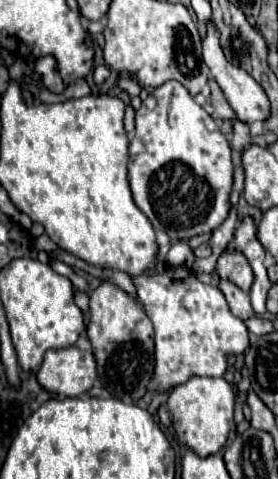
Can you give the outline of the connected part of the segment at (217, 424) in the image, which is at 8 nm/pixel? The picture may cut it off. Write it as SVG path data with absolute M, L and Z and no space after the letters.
M194 376L188 382L176 386L170 392L166 404L168 404L172 426L180 444L184 444L190 450L196 450L200 458L206 458L208 454L218 454L224 448L228 434L234 426L234 418L232 418L234 392L232 392L232 386L224 378Z

